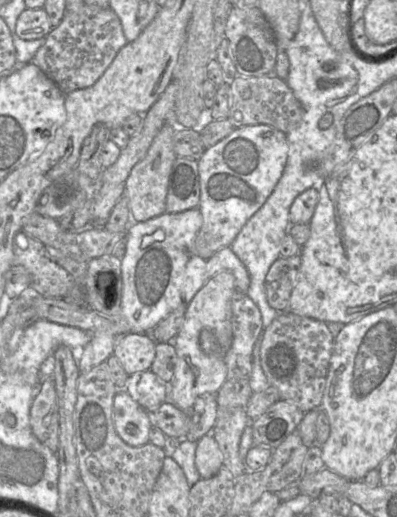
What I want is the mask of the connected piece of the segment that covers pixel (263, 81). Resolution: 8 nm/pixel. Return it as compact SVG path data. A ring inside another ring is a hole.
M274 74L255 77L237 75L229 80L231 101L228 120L234 128L264 124L288 134L299 126L304 109L285 80Z

